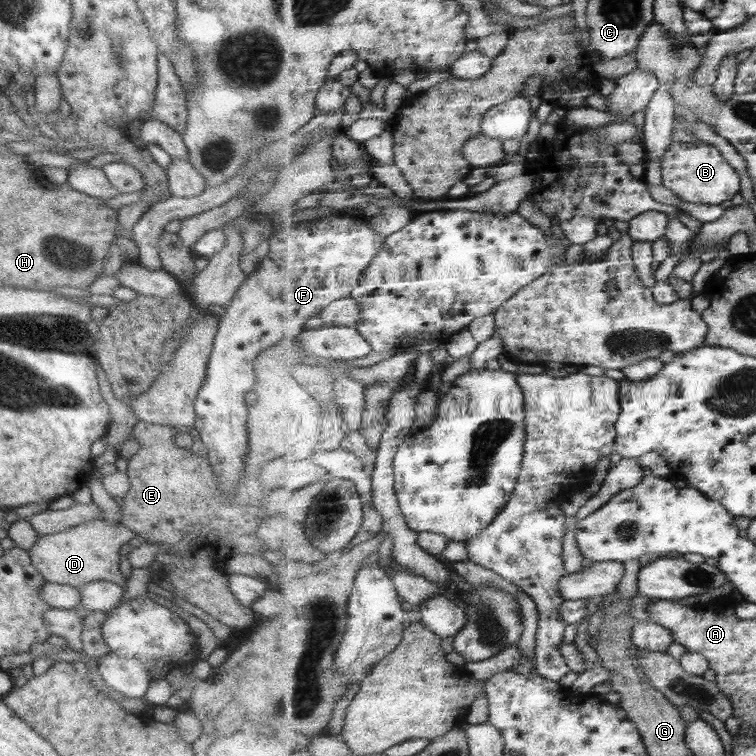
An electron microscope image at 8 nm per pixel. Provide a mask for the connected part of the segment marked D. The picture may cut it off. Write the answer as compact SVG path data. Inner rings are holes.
M98 517L67 530L38 536L27 552L32 565L47 582L73 585L78 589L94 580L107 580L123 586L126 578L119 573L118 552L121 545L131 540L134 535L127 527L107 524Z

